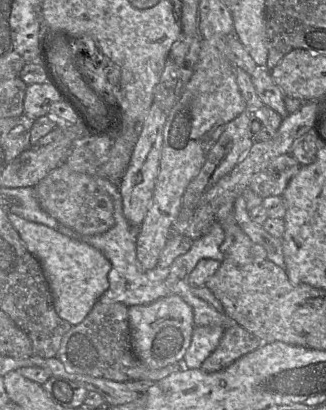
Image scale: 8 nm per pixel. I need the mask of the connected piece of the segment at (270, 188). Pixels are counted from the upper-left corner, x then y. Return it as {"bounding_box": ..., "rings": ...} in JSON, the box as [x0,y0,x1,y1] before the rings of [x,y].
{"bounding_box":[249,154,300,198],"rings":[[[291,154],[277,156],[264,169],[254,175],[249,188],[261,198],[282,196],[300,168],[300,163]]]}

